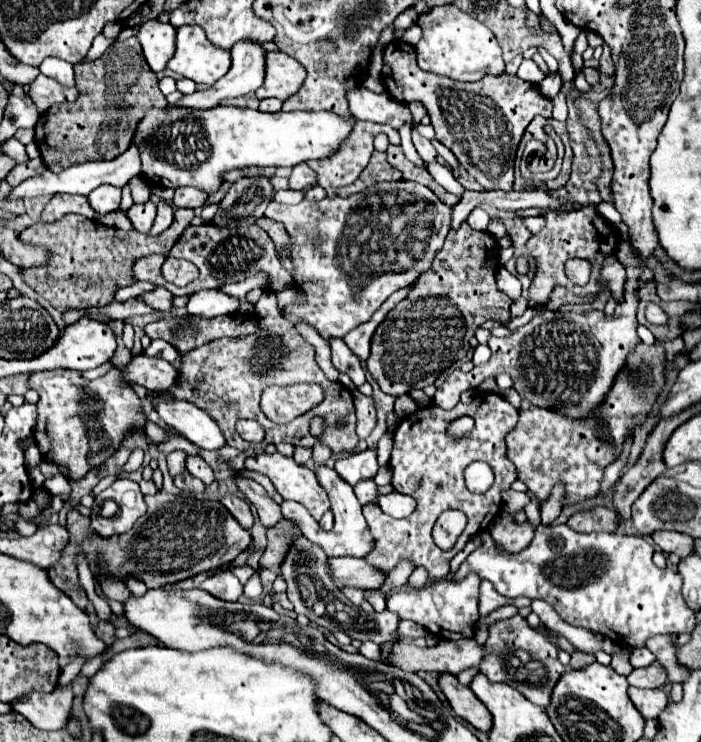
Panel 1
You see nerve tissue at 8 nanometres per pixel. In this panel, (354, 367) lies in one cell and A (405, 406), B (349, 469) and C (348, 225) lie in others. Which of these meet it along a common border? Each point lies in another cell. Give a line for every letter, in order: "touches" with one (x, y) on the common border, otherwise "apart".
A: apart
B: apart
C: touches (335, 337)

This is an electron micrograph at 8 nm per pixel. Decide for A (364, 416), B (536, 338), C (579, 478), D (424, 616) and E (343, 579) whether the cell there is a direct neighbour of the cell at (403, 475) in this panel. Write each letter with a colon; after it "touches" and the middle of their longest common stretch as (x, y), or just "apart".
A: apart
B: touches (442, 407)
C: touches (505, 444)
D: touches (441, 579)
E: touches (374, 566)

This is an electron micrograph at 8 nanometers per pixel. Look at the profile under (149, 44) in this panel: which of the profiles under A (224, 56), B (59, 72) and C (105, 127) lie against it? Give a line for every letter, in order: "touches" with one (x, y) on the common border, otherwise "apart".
A: touches (174, 50)
B: apart
C: touches (144, 56)

